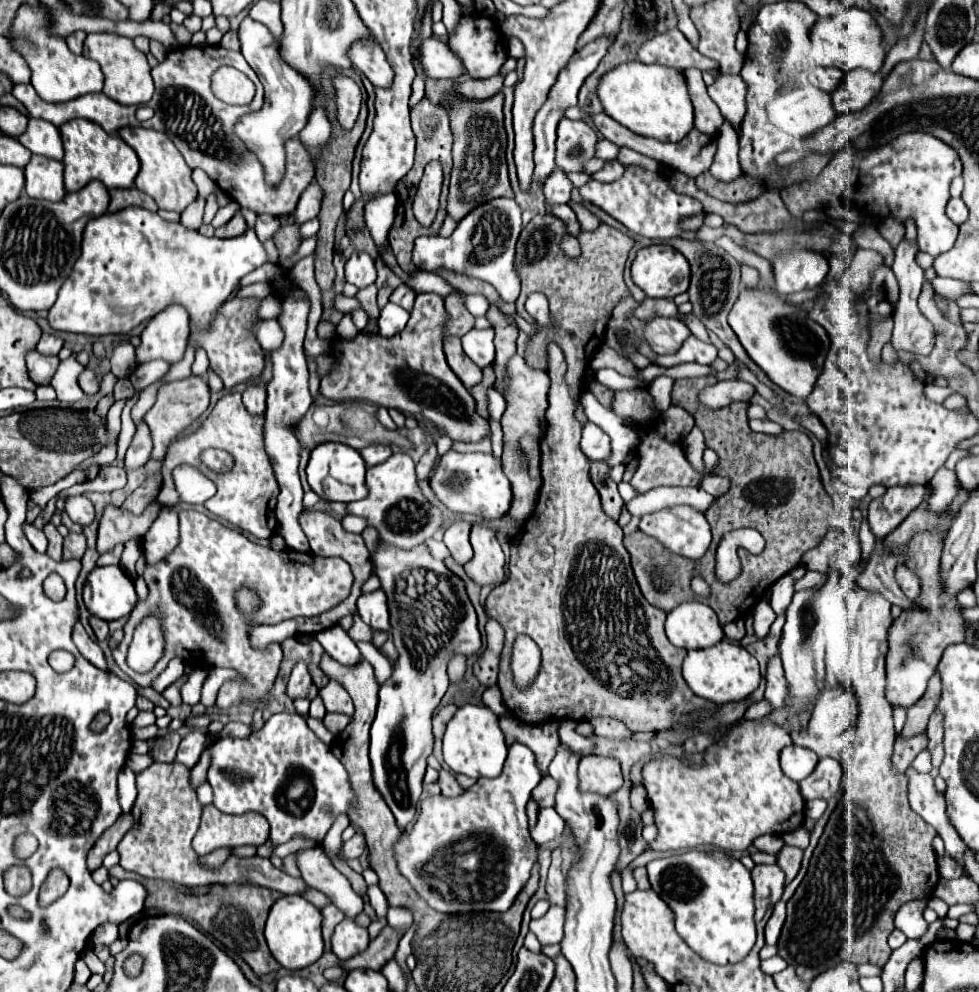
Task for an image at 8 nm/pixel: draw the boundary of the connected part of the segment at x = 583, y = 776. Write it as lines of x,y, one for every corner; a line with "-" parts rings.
585,756
579,762
579,790
611,796
623,786
621,766
615,758

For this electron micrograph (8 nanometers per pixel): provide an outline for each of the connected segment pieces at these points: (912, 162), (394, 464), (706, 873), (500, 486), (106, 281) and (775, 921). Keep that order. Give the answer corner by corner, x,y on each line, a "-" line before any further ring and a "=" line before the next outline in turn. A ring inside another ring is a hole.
909,132
877,150
857,154
853,172
859,174
855,182
855,190
859,190
857,194
867,194
865,200
877,200
881,216
891,212
891,216
901,222
907,216
915,218
919,250
939,256
953,248
957,240
957,224
949,220
945,206
949,200
949,184
961,174
961,160
951,146
931,134
=
395,452
385,462
367,468
367,490
367,498
347,504
347,514
365,518
367,526
377,528
383,544
411,550
429,540
443,524
441,510
431,506
431,502
423,496
415,476
415,462
405,452
=
691,850
647,864
651,888
675,914
677,934
701,958
715,964
733,964
755,944
755,904
751,872
733,856
713,850
=
449,450
443,454
433,468
433,476
429,480
437,498
453,512
469,512
479,514
483,518
501,518
509,510
511,502
511,486
505,474
501,472
501,462
491,454
461,454
=
125,208
115,214
103,214
87,222
83,232
81,256
73,266
71,278
59,290
59,298
49,310
49,324
55,330
103,336
127,334
139,322
149,320
171,304
181,304
197,326
207,324
227,296
237,288
237,282
265,264
267,254
253,228
237,238
207,238
197,230
185,228
181,222
165,222
159,214
145,208
=
781,900
781,902
775,904
773,914
771,914
771,918
769,918
767,926
765,926
765,940
767,940
767,944
771,944
771,946
777,944
783,922
785,922
785,902

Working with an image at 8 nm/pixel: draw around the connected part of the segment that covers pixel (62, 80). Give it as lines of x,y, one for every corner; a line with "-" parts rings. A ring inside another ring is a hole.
21,6
13,24
11,42
15,50
23,54
31,68
31,84
45,102
67,102
83,94
101,92
103,72
95,60
75,56
67,48
65,40
59,40
47,32
47,10
43,6

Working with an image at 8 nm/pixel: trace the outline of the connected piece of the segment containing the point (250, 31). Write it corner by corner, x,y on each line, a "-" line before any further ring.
245,18
239,26
239,40
241,40
241,52
245,60
251,64
255,74
259,76
261,84
265,86
265,104
257,112
249,112
235,124
235,136
245,144
247,150
251,150
263,170
265,170
265,182
277,186
283,180
285,174
285,142
297,138
297,134
307,124
307,116
313,108
313,96
309,80
305,80
299,72
295,72
289,64
285,64
279,56
279,40
275,40
267,26

